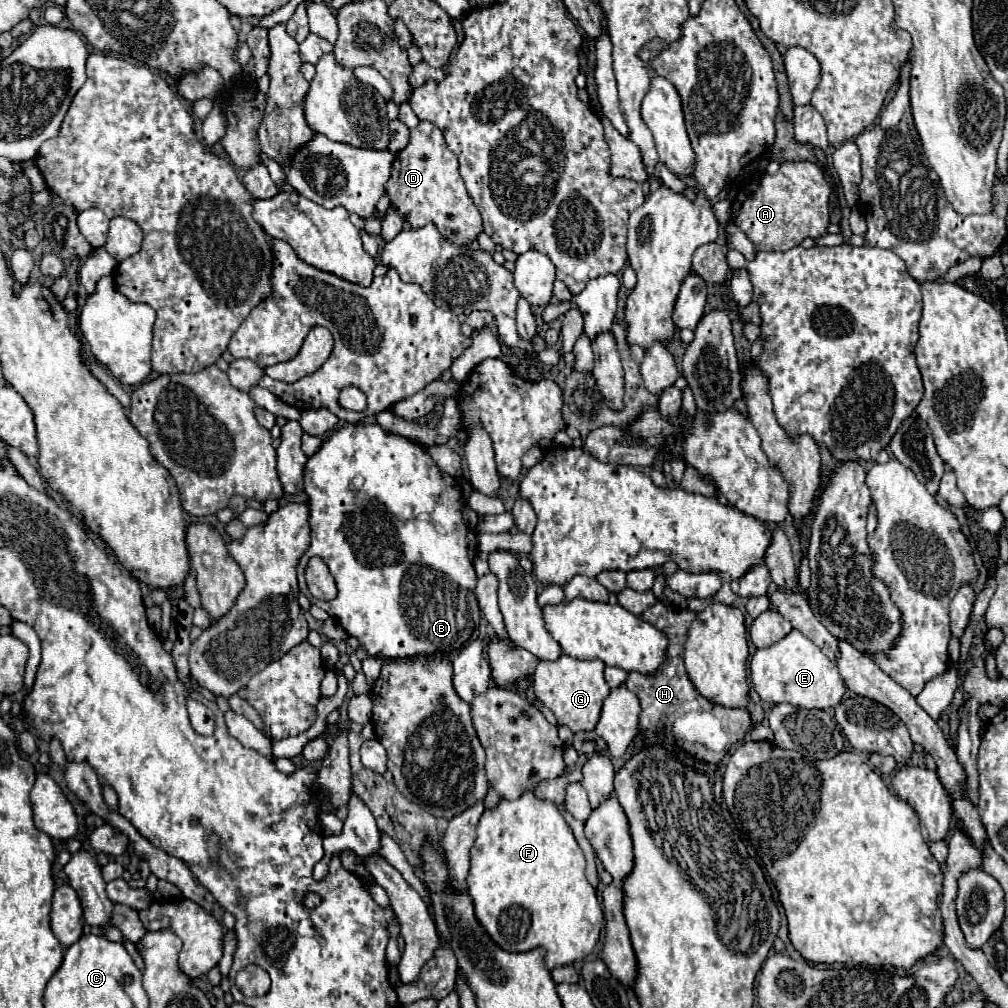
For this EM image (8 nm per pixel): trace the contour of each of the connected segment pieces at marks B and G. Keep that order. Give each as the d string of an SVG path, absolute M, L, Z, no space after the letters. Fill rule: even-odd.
M364 423L364 425L346 425L342 429L336 429L320 447L318 453L314 453L308 463L306 463L306 475L304 475L304 485L308 493L308 505L310 505L310 527L312 527L312 543L308 551L302 555L300 565L298 565L298 587L300 591L310 599L310 603L322 607L330 617L334 617L348 635L356 637L360 645L370 653L370 657L386 657L386 659L406 659L406 657L418 657L418 655L450 655L452 651L458 651L474 633L474 629L480 623L480 609L478 601L474 597L474 587L476 587L476 573L472 567L474 555L476 555L476 533L464 523L460 509L464 507L464 497L460 493L460 485L454 477L444 473L434 459L428 455L428 451L402 437L402 435L392 435L386 433L378 423ZM310 557L322 557L324 563L328 565L332 577L336 579L338 595L334 601L320 601L314 599L306 587L304 579L304 569Z
M560 655L556 661L542 661L534 673L536 697L554 713L558 725L570 727L574 733L592 731L600 719L602 703L610 693L604 681L604 663L598 659L584 661L570 655Z

